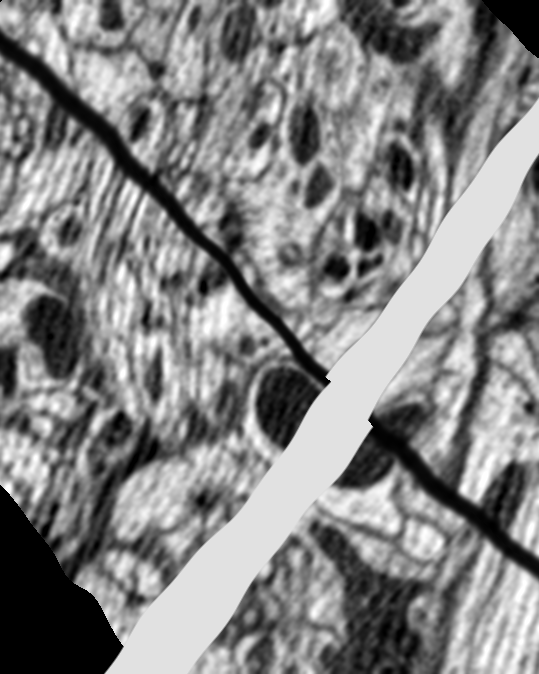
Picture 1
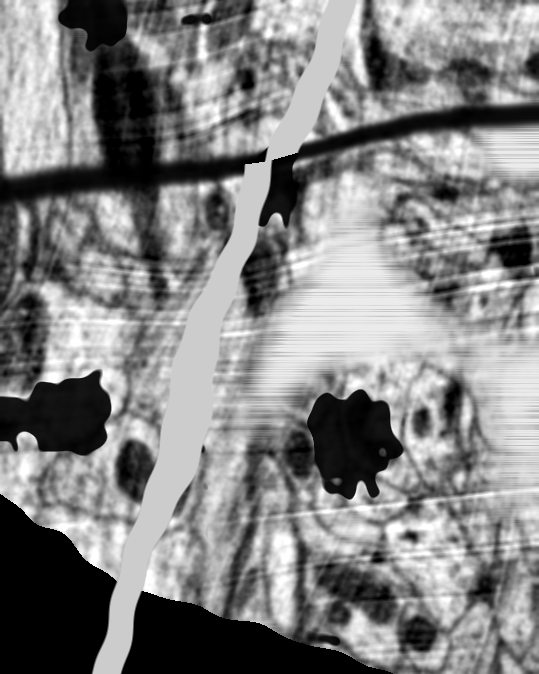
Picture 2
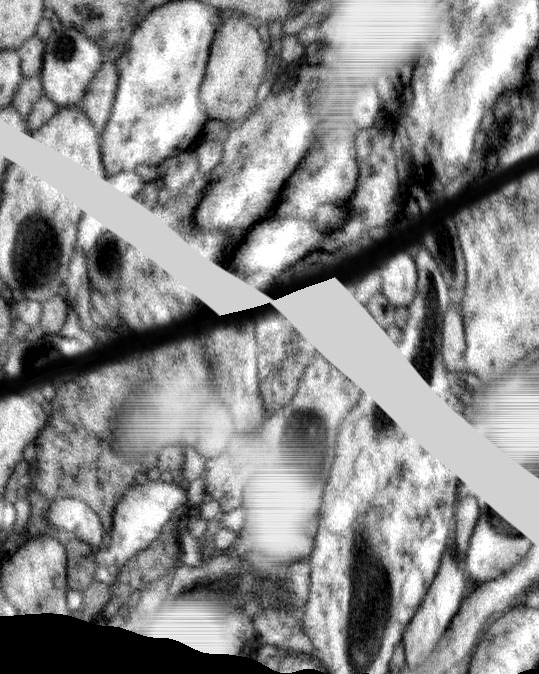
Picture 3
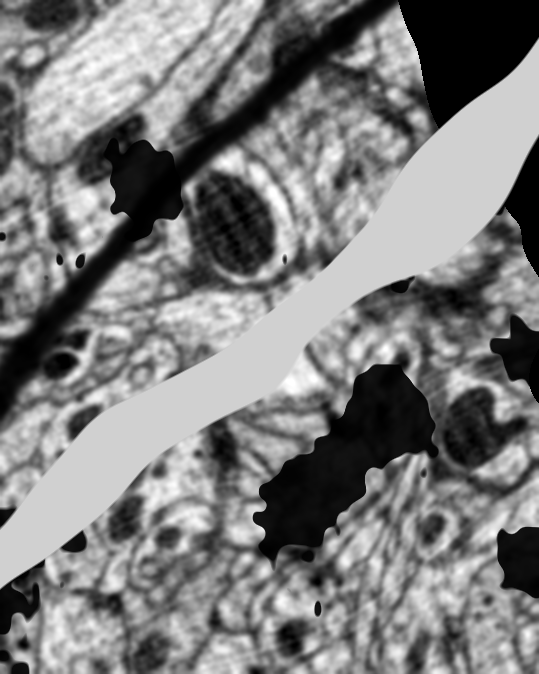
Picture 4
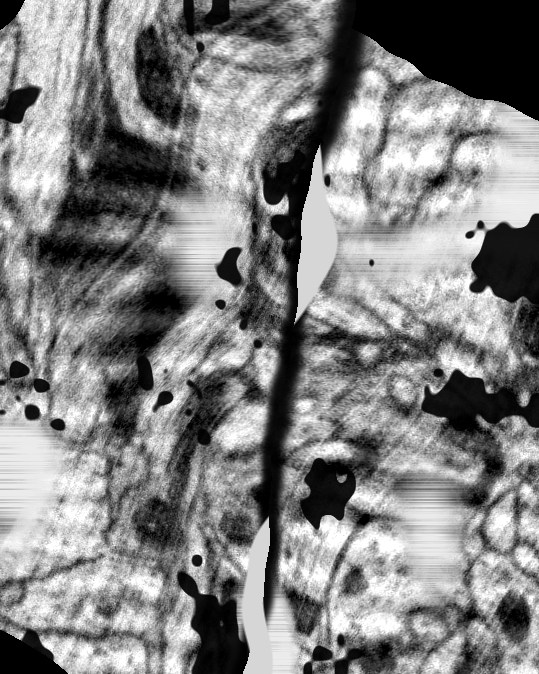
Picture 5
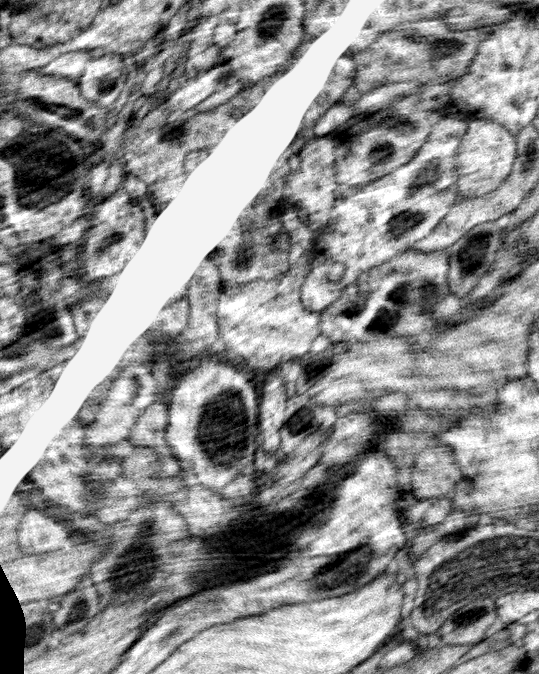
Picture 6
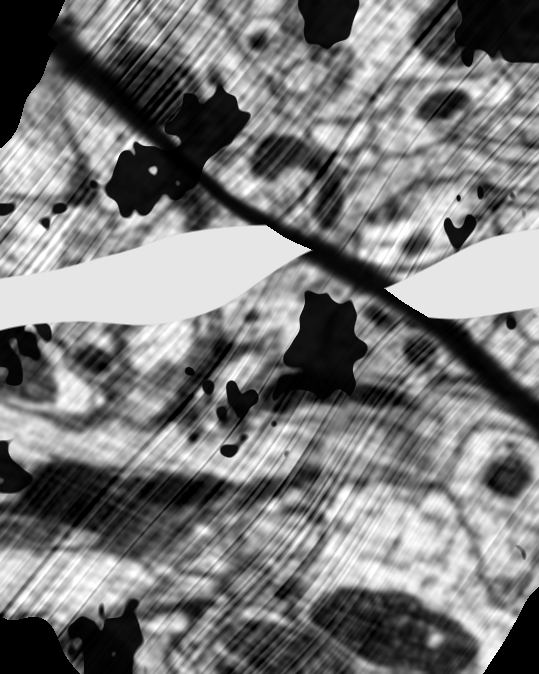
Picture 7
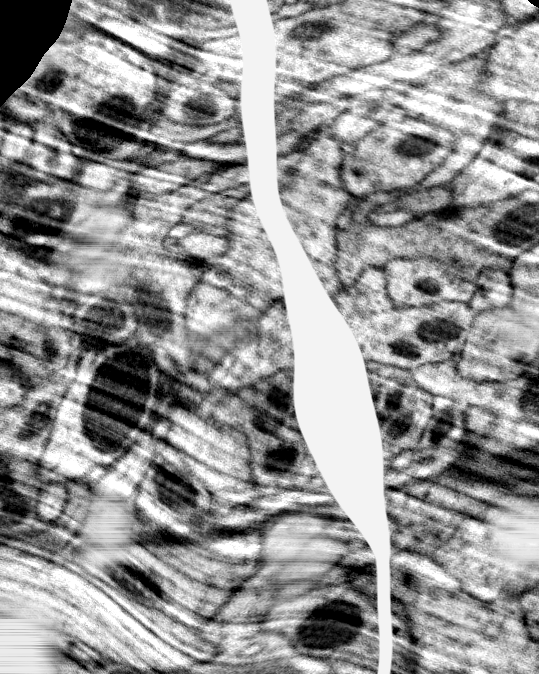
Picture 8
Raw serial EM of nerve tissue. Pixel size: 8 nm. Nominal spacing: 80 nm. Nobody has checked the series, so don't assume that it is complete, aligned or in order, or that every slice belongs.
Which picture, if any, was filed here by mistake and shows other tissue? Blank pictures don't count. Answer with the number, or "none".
3

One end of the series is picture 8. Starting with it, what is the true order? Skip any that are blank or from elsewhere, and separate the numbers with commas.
8, 1, 4, 6, 2, 7, 5

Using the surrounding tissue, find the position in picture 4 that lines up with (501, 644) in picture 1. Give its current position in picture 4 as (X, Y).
(184, 7)

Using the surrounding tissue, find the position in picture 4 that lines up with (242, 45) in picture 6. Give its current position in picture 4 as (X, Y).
(308, 614)

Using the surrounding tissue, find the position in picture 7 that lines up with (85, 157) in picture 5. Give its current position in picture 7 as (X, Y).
(53, 538)

